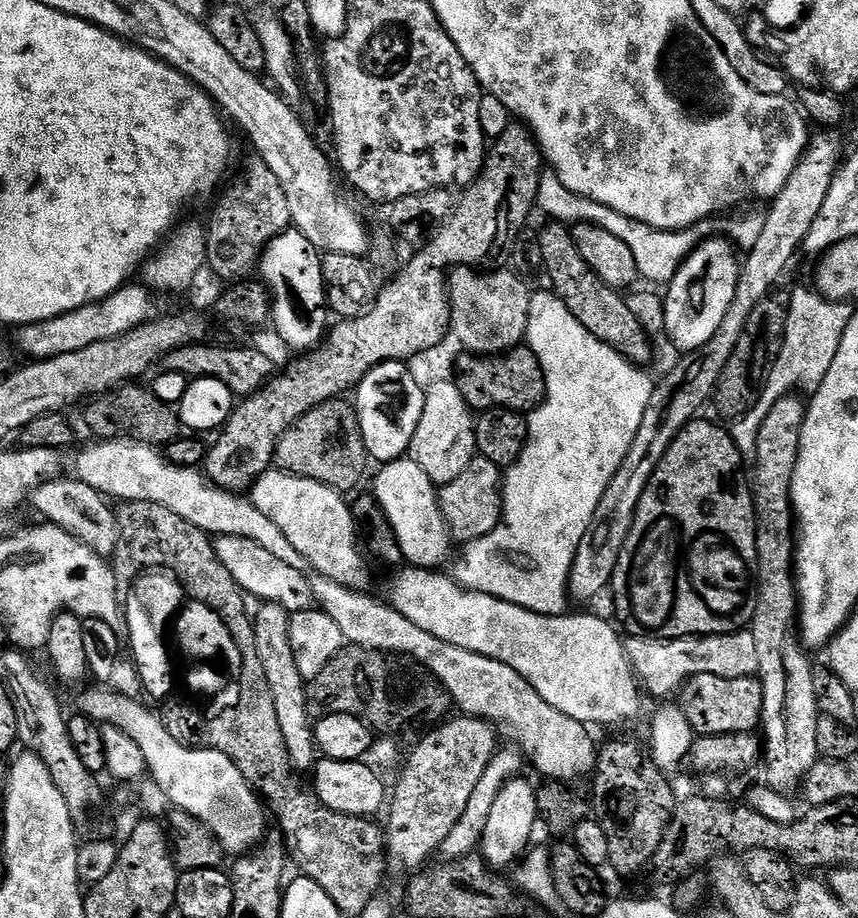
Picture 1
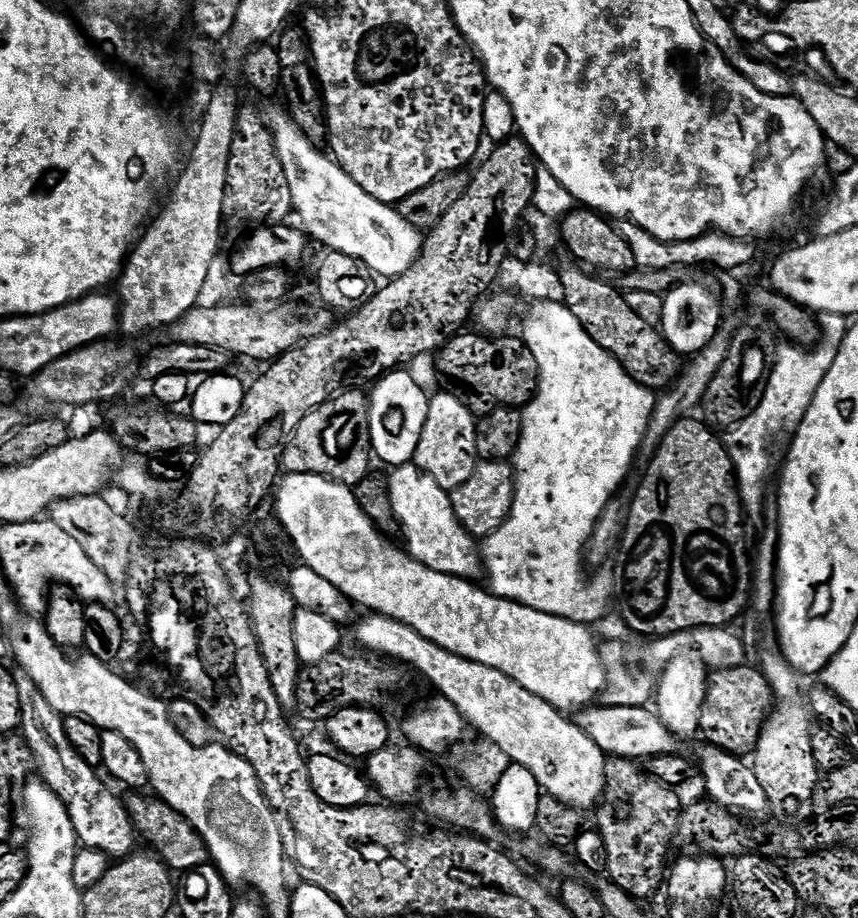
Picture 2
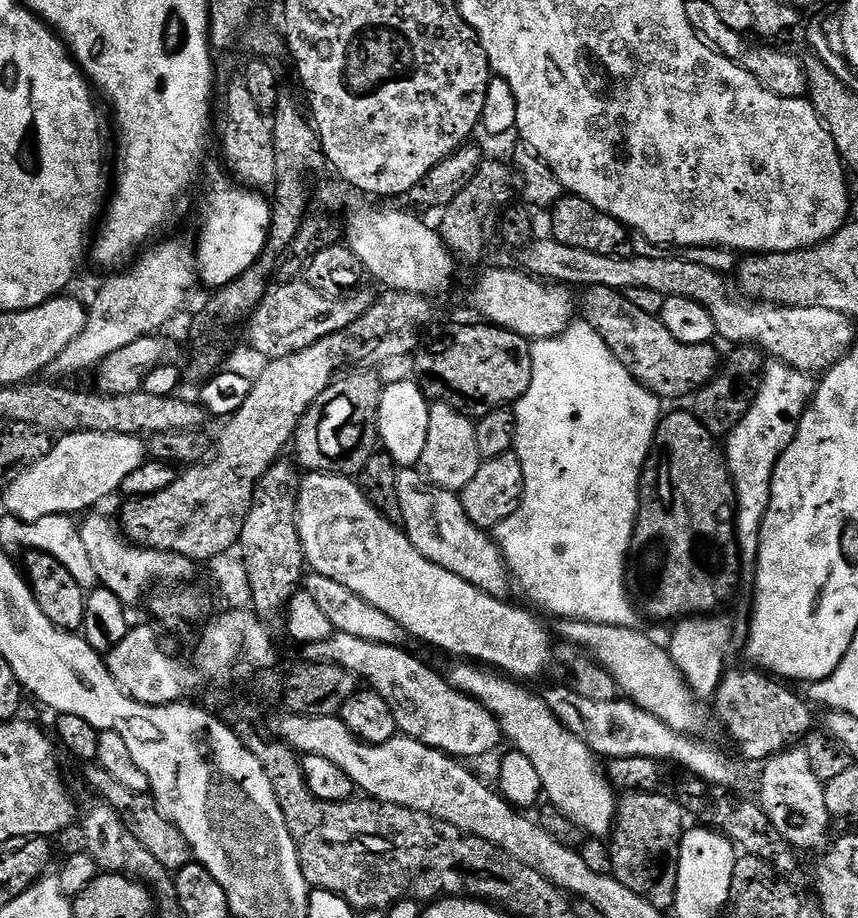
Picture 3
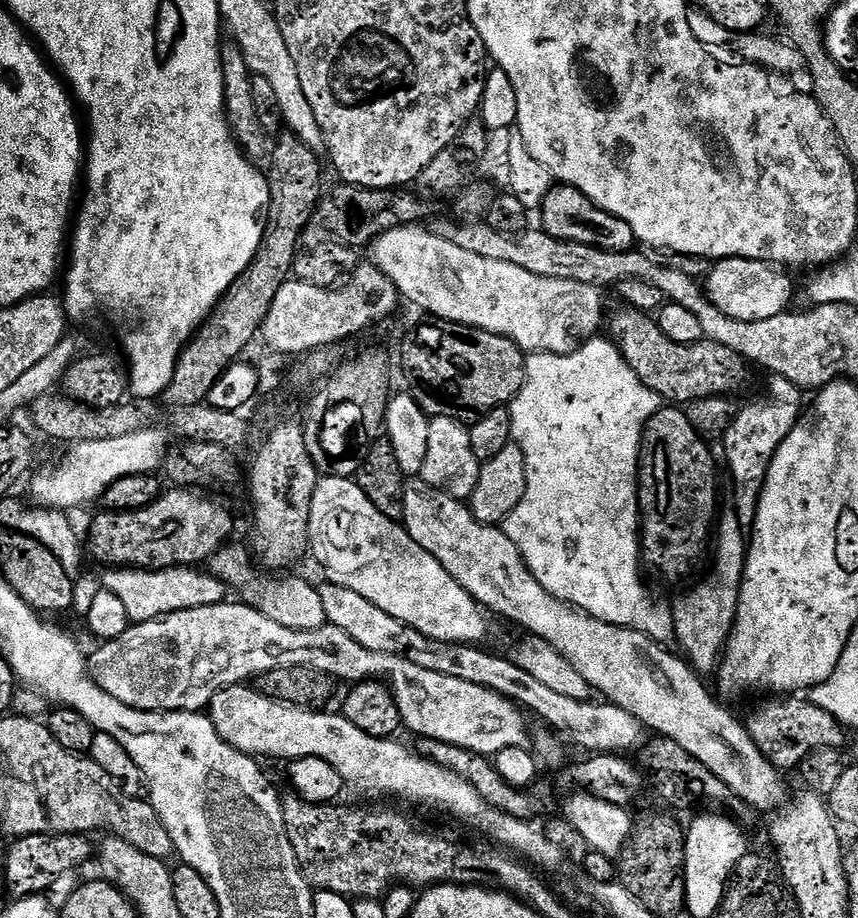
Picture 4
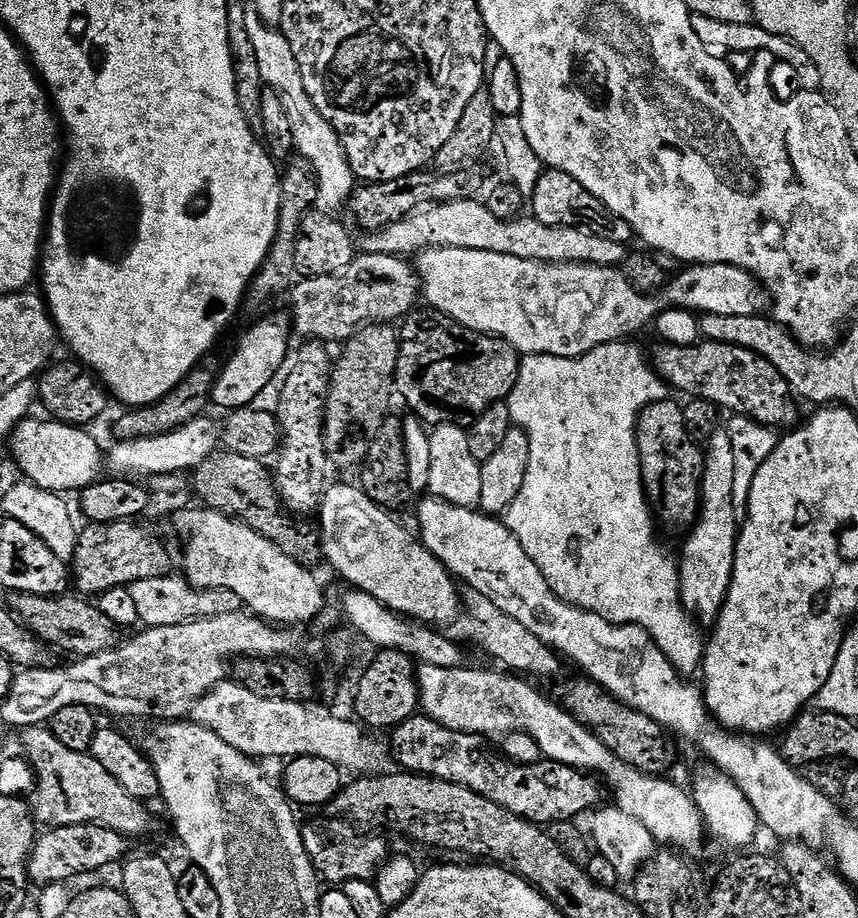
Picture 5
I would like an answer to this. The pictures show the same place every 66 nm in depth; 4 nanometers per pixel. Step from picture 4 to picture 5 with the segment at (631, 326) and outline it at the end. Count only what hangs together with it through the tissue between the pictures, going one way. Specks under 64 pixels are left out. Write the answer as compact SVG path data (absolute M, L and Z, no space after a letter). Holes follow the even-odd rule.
M709 339L690 346L661 343L659 347L660 349L650 356L651 367L655 368L656 375L665 384L675 391L677 388L678 391L685 392L685 397L709 400L725 413L728 411L728 414L748 416L768 428L797 423L798 404L790 385L783 380L782 374L778 374L778 370L774 370L774 366L757 352Z

